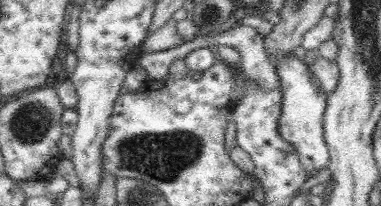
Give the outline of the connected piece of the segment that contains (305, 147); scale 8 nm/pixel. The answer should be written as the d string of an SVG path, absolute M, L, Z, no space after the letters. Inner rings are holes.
M287 54L286 58L278 60L274 66L280 79L279 90L282 94L278 134L284 142L288 142L296 149L307 176L311 177L330 164L323 128L323 114L326 110L328 94L323 92L320 82L313 76L309 67L293 54Z

